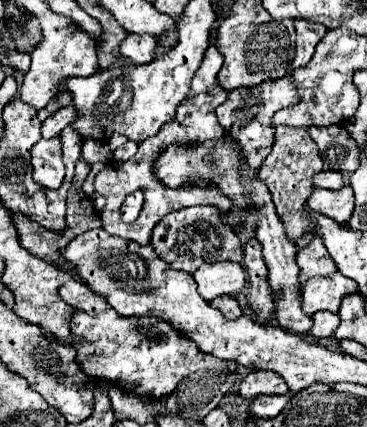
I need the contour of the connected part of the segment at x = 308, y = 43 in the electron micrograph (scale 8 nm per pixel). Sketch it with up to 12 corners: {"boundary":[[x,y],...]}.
{"boundary":[[294,21],[296,57],[292,67],[310,61],[326,27],[314,21]]}

